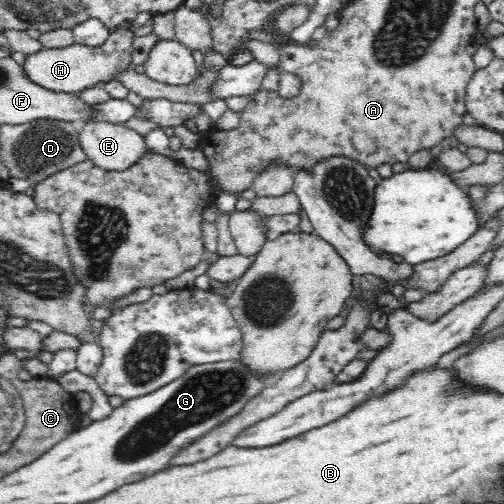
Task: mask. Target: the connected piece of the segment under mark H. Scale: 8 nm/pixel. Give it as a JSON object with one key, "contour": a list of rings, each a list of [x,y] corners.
{"contour":[[[135,23],[130,26],[118,27],[111,31],[108,40],[103,45],[90,47],[74,43],[66,48],[47,48],[26,56],[22,69],[28,80],[52,92],[78,94],[84,89],[97,85],[99,82],[112,81],[114,74],[130,67],[132,54],[133,31]]]}

